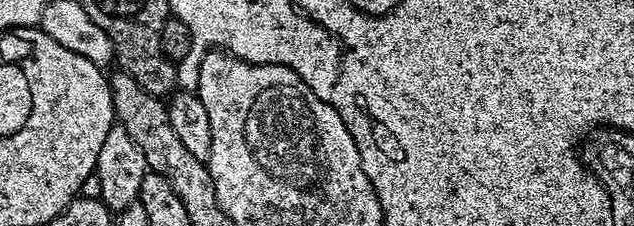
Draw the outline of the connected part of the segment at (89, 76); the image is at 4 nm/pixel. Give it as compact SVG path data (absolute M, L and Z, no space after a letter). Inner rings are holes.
M32 27L32 42L36 48L21 67L25 91L33 97L34 106L18 142L22 145L21 163L26 164L30 158L26 154L34 154L42 180L50 186L70 186L72 198L82 190L88 176L95 173L104 140L116 122L109 79L101 67L64 48L41 28Z

